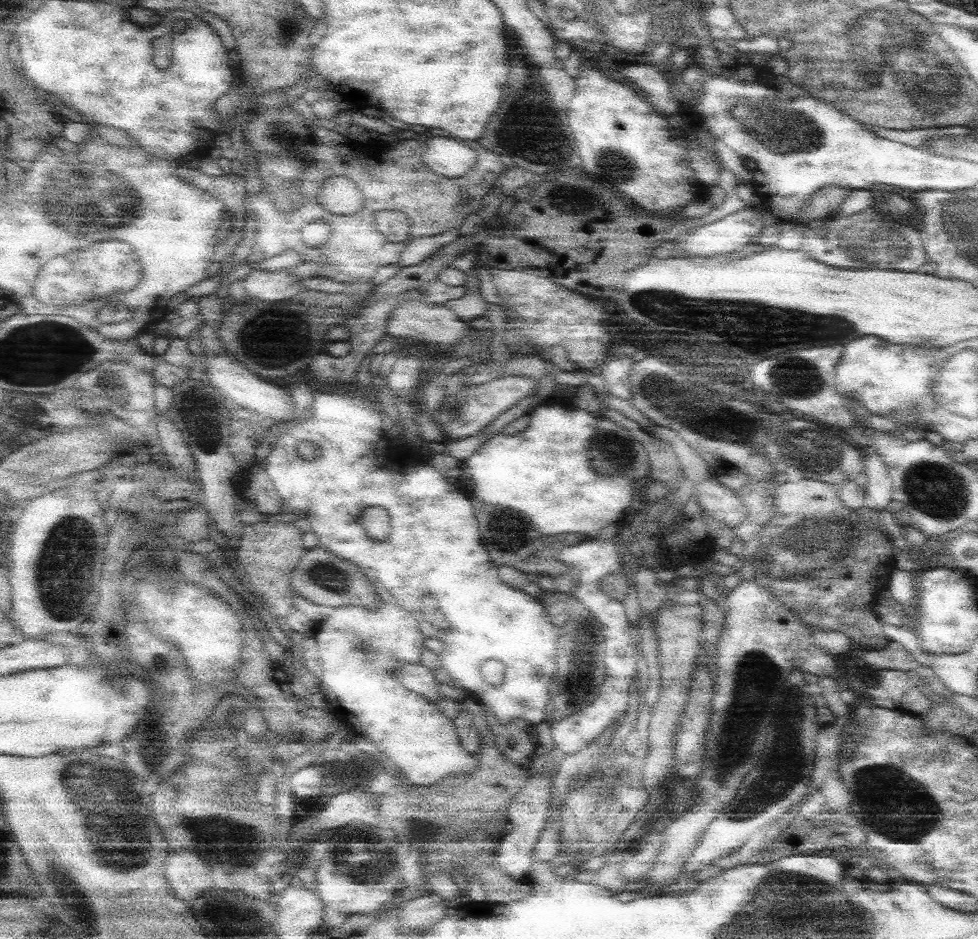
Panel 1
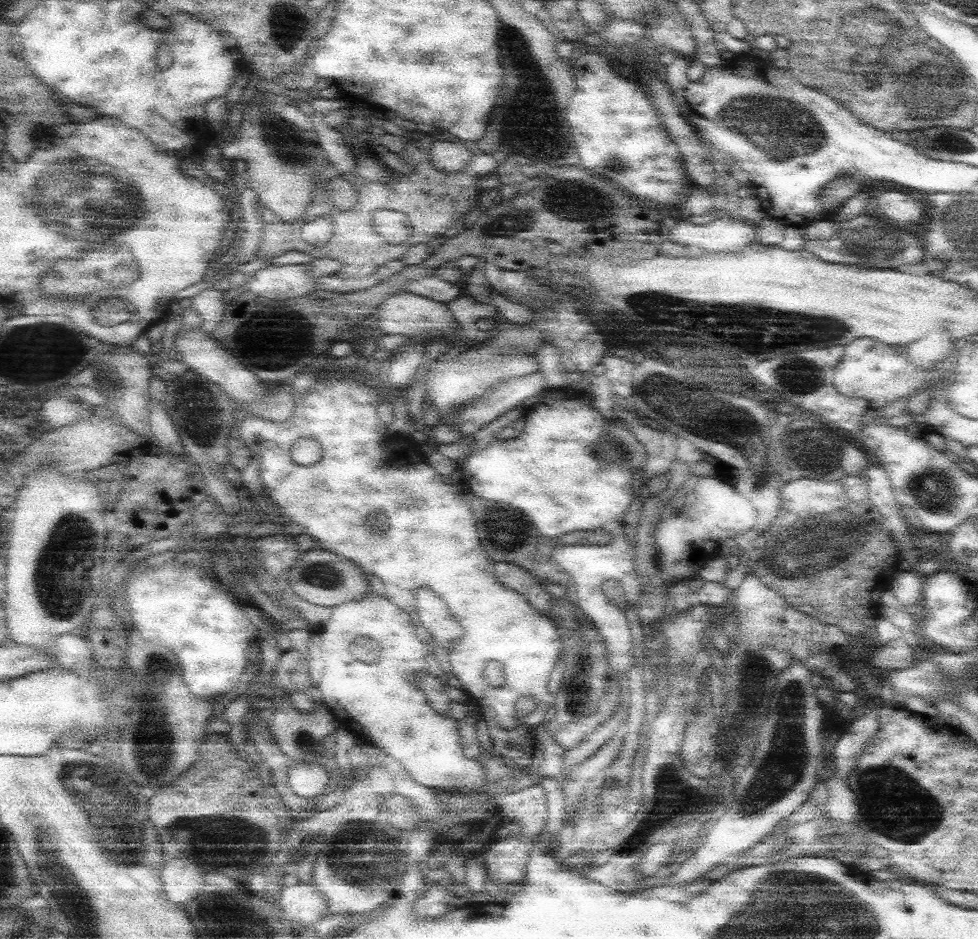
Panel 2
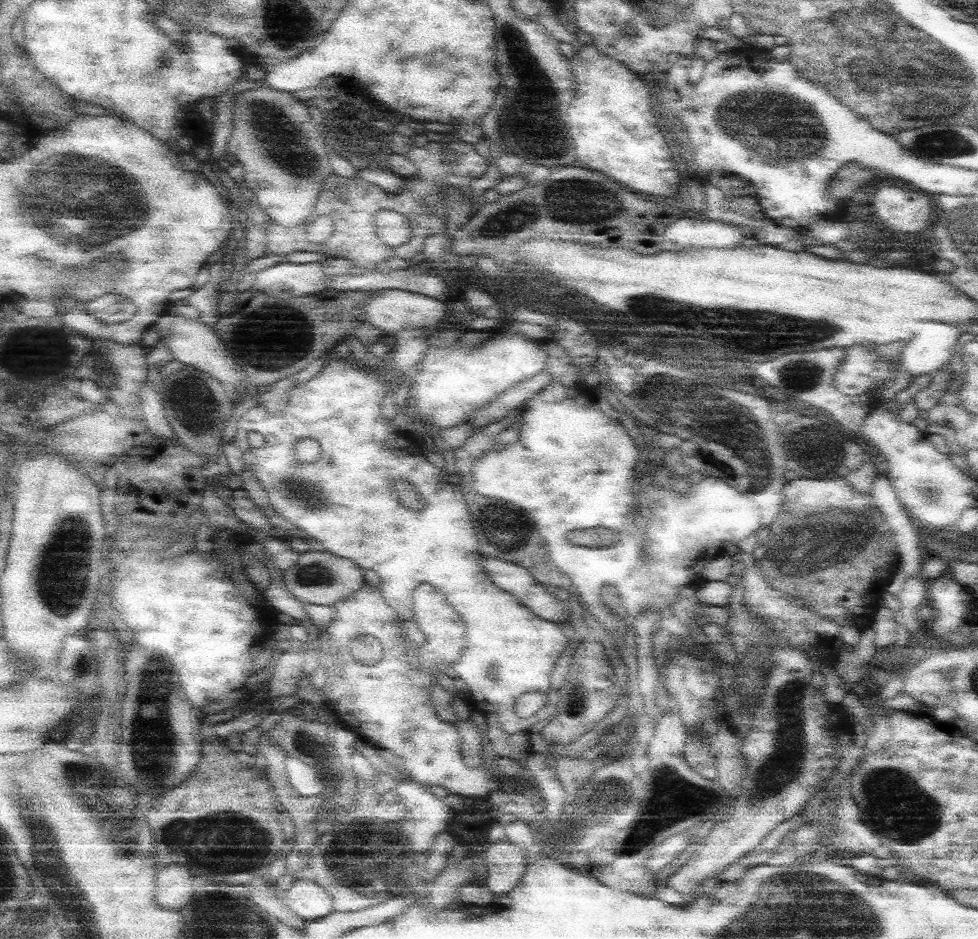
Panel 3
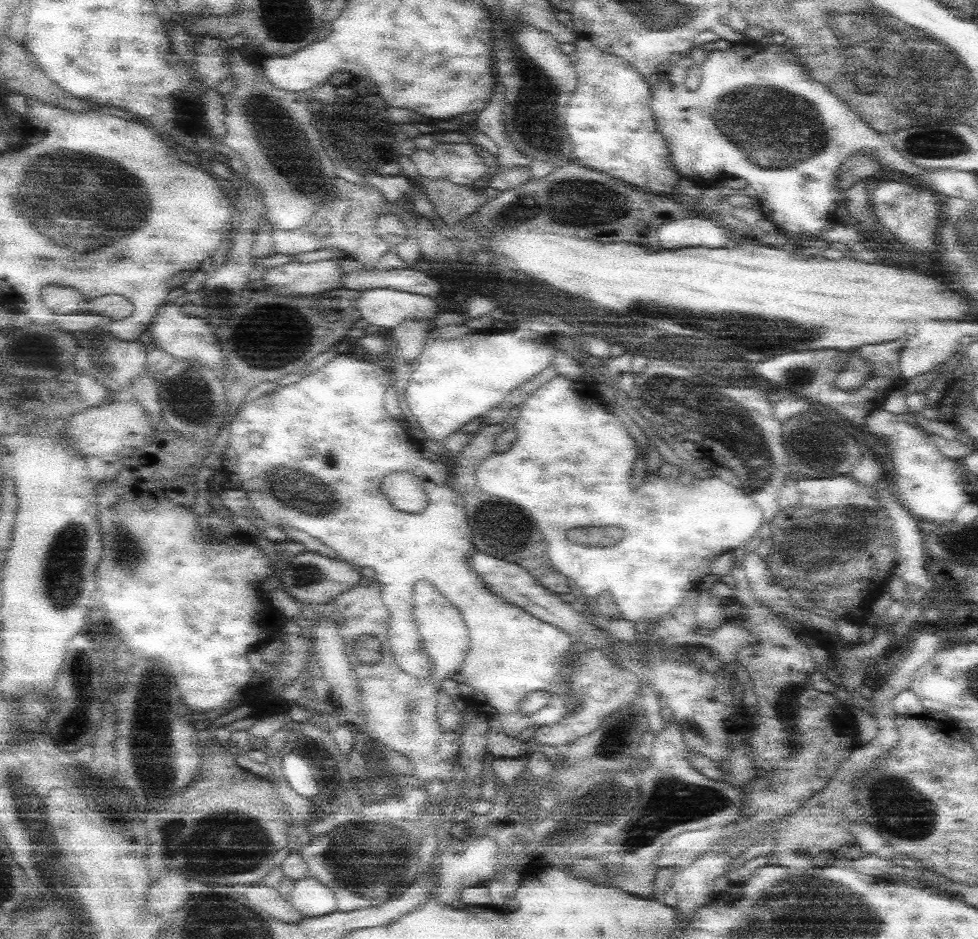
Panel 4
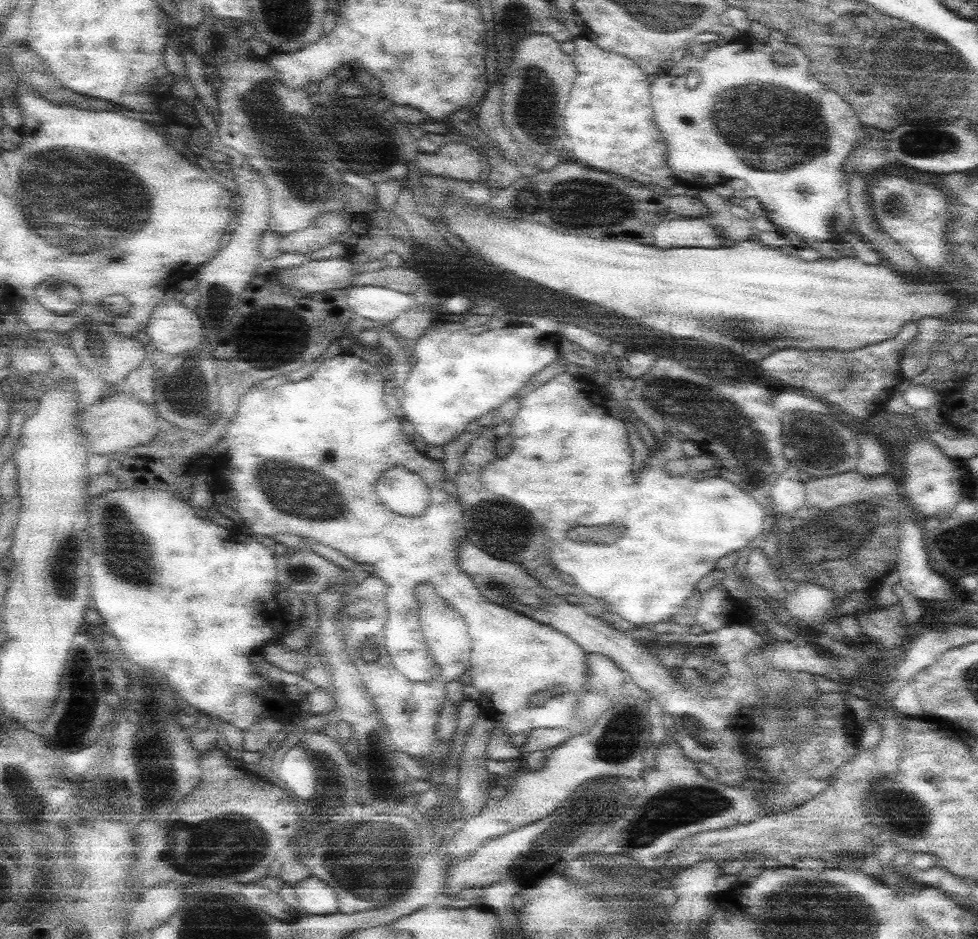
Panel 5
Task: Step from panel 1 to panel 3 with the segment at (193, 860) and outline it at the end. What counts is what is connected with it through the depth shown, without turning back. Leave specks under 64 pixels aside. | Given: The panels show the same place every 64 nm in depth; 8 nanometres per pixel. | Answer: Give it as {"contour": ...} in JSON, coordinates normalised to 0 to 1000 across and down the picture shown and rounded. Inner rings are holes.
{"contour":[[[169,922],[161,929],[158,937],[158,963],[169,969],[183,971],[197,954],[195,937],[199,933],[193,929],[193,922]]]}

